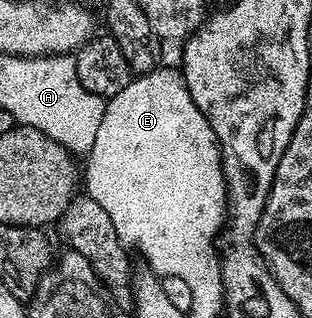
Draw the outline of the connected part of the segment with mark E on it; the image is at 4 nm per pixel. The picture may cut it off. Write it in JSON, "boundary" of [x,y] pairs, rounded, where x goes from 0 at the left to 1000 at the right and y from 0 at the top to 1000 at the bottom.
{"boundary":[[[526,204],[506,208],[484,226],[449,233],[423,255],[413,255],[407,274],[394,274],[378,299],[346,308],[337,327],[327,384],[317,387],[314,421],[304,425],[304,447],[279,475],[279,519],[266,525],[266,588],[276,610],[304,626],[353,679],[369,711],[372,736],[397,767],[436,783],[458,802],[468,833],[487,855],[513,874],[535,865],[580,868],[580,858],[554,858],[567,833],[542,833],[542,821],[567,821],[567,808],[593,808],[606,783],[631,783],[631,770],[670,770],[670,783],[692,774],[705,726],[718,711],[728,676],[731,607],[724,601],[721,553],[712,544],[708,469],[699,462],[699,443],[689,437],[676,393],[660,365],[625,333],[612,311],[609,289],[599,286],[590,233],[577,220],[554,220]]]}

